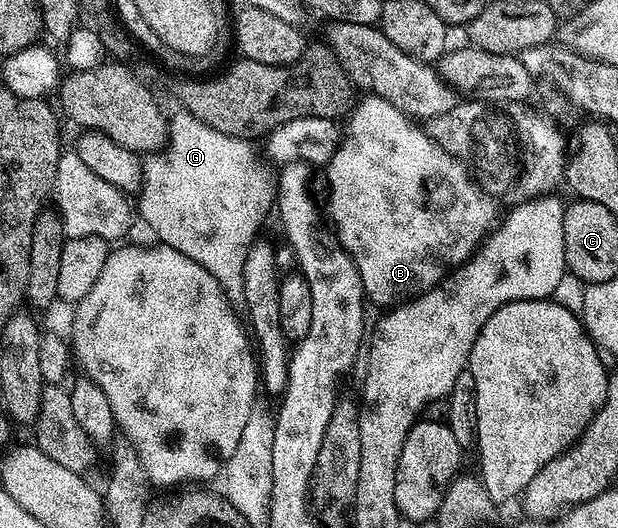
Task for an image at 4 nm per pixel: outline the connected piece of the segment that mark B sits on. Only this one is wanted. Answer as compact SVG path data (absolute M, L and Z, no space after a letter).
M368 93L363 96L360 102L358 99L346 115L339 146L325 167L325 173L327 173L327 214L331 217L336 232L339 233L338 245L346 250L348 256L355 261L355 267L361 276L366 301L368 303L376 302L377 305L383 306L382 308L401 306L403 303L411 301L412 298L417 298L438 286L456 266L462 266L479 249L483 239L487 237L497 222L497 217L495 218L496 199L476 181L468 167L464 166L449 151L443 149L436 139L434 142L419 126L422 125L416 119L408 118L407 115L402 114L389 100Z

